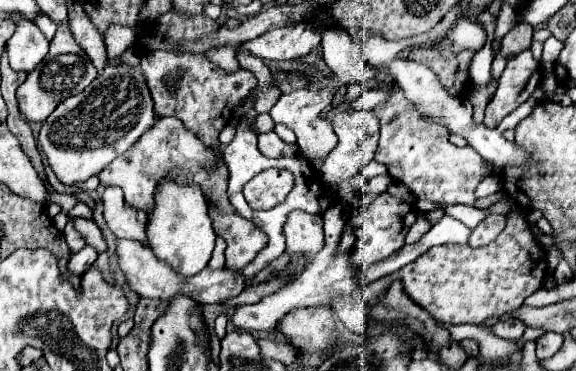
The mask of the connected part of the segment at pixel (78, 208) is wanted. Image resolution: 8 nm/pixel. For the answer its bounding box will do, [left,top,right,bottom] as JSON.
[67,204,93,220]

